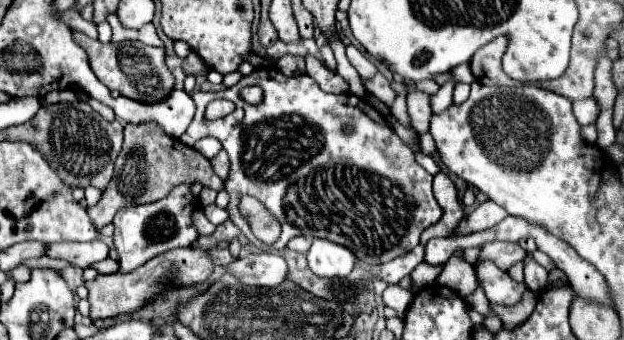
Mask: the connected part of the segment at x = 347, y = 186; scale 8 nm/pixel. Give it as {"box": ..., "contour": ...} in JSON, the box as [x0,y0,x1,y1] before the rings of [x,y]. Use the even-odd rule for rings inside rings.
{"box":[180,67,442,265],"contour":[[[260,67],[254,69],[254,73],[242,77],[242,81],[230,89],[218,93],[196,91],[192,99],[198,109],[180,141],[188,147],[194,147],[194,143],[202,137],[216,137],[222,143],[232,163],[230,177],[226,181],[226,191],[230,195],[230,217],[234,225],[238,225],[238,229],[260,249],[264,249],[264,243],[254,237],[248,221],[238,211],[242,195],[256,197],[280,221],[282,233],[274,243],[274,251],[284,249],[292,237],[310,235],[350,247],[350,251],[354,251],[360,261],[372,265],[386,263],[414,249],[422,231],[442,217],[442,209],[432,195],[432,175],[416,163],[414,153],[400,141],[382,115],[378,115],[372,107],[370,115],[362,111],[366,103],[356,95],[330,95],[324,93],[308,75],[286,77],[274,67]],[[248,85],[258,85],[262,89],[264,99],[258,105],[250,105],[240,99],[240,89]],[[212,99],[228,99],[236,105],[236,111],[222,119],[208,121],[204,117],[204,109]],[[348,125],[354,127],[352,133],[344,131]]]}

